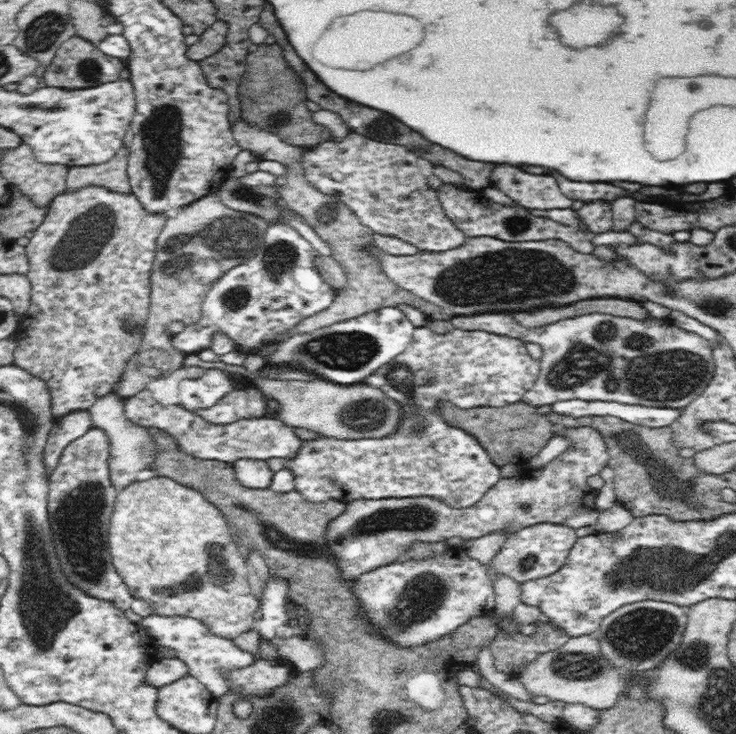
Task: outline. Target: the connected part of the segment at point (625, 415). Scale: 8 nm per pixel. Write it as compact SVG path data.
M564 400L552 404L552 412L582 418L582 416L614 416L630 424L646 428L670 428L684 412L684 408L652 408L638 404L620 404L620 402L602 402L602 400Z

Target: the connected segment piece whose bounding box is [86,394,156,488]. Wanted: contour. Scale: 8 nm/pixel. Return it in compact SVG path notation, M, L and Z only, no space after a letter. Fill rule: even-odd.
M108 394L104 398L98 398L94 402L94 406L86 410L90 414L92 426L104 430L110 436L110 460L108 460L108 464L110 464L110 482L114 484L114 488L134 484L136 476L142 470L152 470L152 464L156 458L154 438L150 436L150 432L146 428L142 428L142 426L138 426L126 418L122 402L124 402L124 398Z

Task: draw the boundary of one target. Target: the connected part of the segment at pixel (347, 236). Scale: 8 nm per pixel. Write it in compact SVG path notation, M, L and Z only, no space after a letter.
M238 120L234 124L234 140L246 150L254 150L258 152L258 158L262 160L276 160L276 162L282 162L286 164L286 184L278 188L280 196L284 198L286 206L290 212L294 212L296 216L304 218L304 224L308 224L310 228L314 228L322 240L330 242L330 246L334 248L334 254L332 258L336 262L342 264L346 276L348 276L348 286L334 298L334 302L322 310L322 312L316 312L314 316L306 316L300 324L296 324L294 328L290 328L290 332L282 332L278 334L278 340L272 340L272 342L266 342L262 344L262 348L256 348L254 354L262 356L262 358L268 358L272 356L274 352L280 350L282 342L296 336L296 334L310 334L314 330L320 330L320 328L326 328L326 326L332 326L336 322L344 322L344 320L352 320L354 316L358 314L364 314L364 312L372 312L372 310L380 310L380 308L398 308L398 304L408 304L408 306L414 306L418 310L422 310L428 318L434 318L434 320L448 320L452 318L452 314L446 312L446 308L440 308L428 300L422 300L420 296L416 296L414 292L408 292L408 290L402 290L398 288L380 268L378 262L374 262L374 258L370 258L366 254L366 246L374 240L374 230L364 226L358 216L346 206L342 204L336 196L328 196L328 194L322 194L314 188L314 184L310 184L304 176L304 168L302 168L302 154L306 152L306 148L298 148L298 146L290 146L290 144L284 144L280 140L280 136L276 134L268 134L266 130L260 130L260 128L250 128L246 126L242 120Z

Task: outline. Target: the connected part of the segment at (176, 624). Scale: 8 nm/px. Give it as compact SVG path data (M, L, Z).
M150 616L150 618L144 618L140 624L146 630L146 634L152 636L156 646L162 644L162 646L168 646L168 648L176 648L178 658L188 666L190 674L194 678L198 678L200 684L204 684L204 688L214 698L222 698L224 694L228 694L228 686L226 686L226 672L228 670L252 666L252 664L258 662L250 652L244 652L242 648L238 648L234 644L234 640L214 636L202 622L198 622L194 618L180 618L180 616L176 616L176 618L160 618L160 616Z

